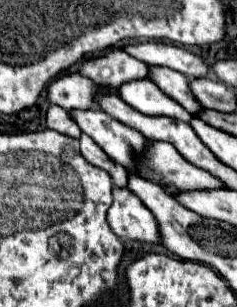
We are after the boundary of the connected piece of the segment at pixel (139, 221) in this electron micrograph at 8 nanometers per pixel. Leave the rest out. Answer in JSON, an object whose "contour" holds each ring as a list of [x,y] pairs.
{"contour":[[[126,187],[112,189],[114,201],[108,209],[108,223],[118,237],[158,243],[158,225],[144,203]]]}

